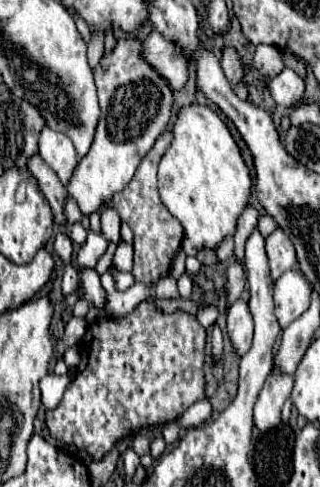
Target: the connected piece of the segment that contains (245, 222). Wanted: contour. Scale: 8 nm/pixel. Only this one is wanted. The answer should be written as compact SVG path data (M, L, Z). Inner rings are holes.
M247 206L243 210L243 214L237 218L237 230L235 230L235 258L237 262L243 264L243 250L245 250L245 240L249 236L249 232L257 226L257 216L259 212L251 206Z

